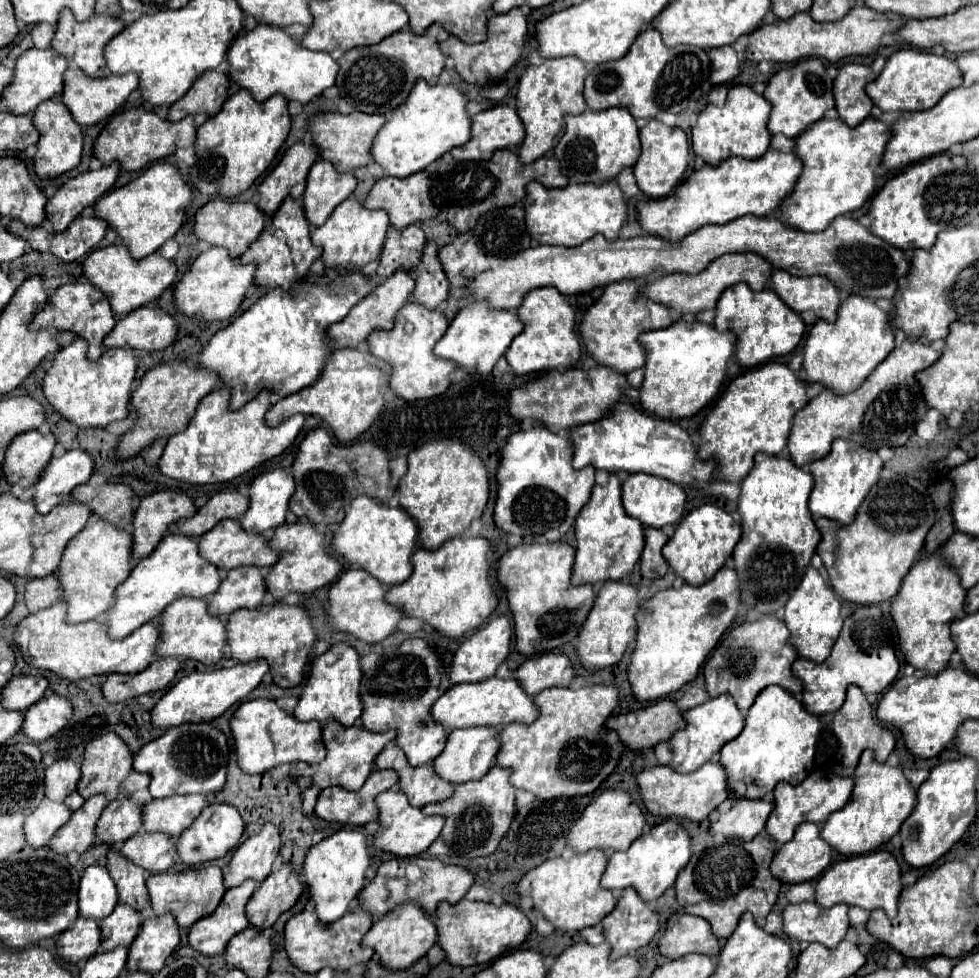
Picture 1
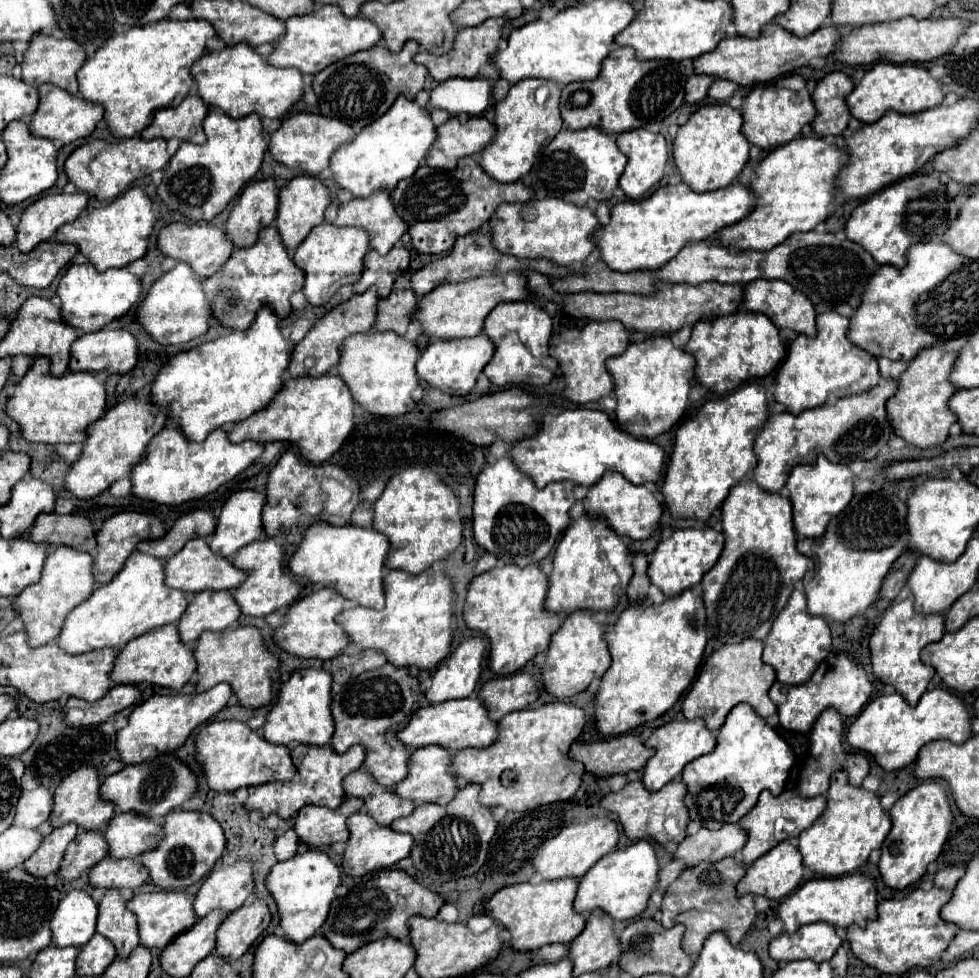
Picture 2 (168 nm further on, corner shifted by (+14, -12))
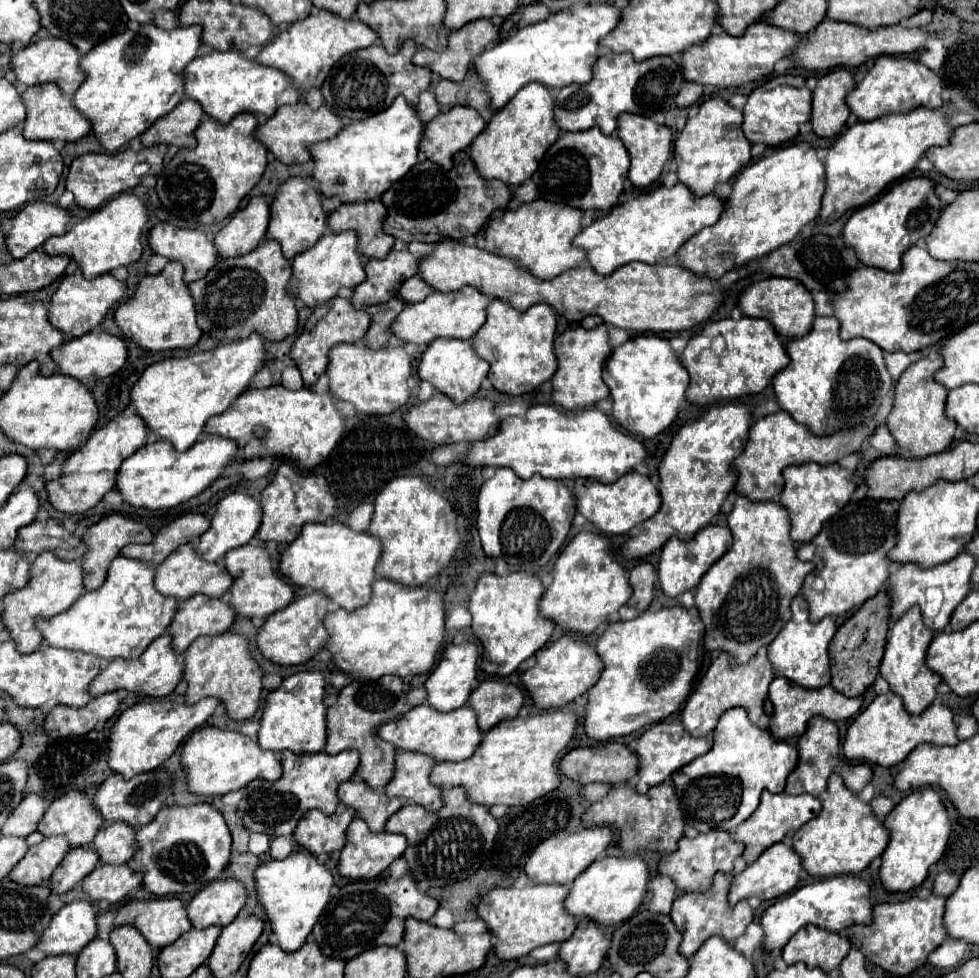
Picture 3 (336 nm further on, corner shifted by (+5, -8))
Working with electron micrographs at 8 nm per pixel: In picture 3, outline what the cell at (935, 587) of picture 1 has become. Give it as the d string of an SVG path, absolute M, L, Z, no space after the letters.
M912 607L908 613L904 613L890 629L890 637L886 643L884 659L880 663L880 675L886 679L890 689L902 697L904 707L908 713L918 715L924 709L932 705L936 699L936 685L940 683L940 675L936 675L932 669L926 667L926 649L932 641L934 633L922 623L922 615L918 607Z

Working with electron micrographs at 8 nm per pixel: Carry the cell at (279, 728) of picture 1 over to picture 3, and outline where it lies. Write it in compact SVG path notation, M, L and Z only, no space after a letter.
M202 727L190 735L182 749L182 767L188 779L188 791L194 795L226 795L246 787L254 779L278 781L282 775L276 751L262 751L254 737L216 727Z

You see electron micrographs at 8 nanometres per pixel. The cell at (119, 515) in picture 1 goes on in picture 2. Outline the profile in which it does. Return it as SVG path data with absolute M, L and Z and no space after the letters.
M41 513L33 525L33 531L29 533L29 539L35 543L71 545L91 555L97 551L93 521L85 515Z

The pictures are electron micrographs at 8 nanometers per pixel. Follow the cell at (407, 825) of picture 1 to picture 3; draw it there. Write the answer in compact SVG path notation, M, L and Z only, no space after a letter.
M354 817L348 831L346 831L346 845L340 851L340 861L338 861L338 873L346 879L374 879L378 877L384 869L388 869L388 865L402 857L406 849L406 837L398 835L398 833L372 833L368 829L368 825L360 819Z

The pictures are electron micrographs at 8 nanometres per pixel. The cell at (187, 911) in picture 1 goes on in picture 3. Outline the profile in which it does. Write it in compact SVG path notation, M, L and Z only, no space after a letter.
M180 899L128 901L116 911L114 927L118 925L136 927L148 939L148 945L156 949L168 947L182 933L190 931L186 907Z

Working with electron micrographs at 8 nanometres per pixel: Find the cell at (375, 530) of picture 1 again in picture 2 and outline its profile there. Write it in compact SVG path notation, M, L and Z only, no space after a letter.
M325 521L313 523L305 539L299 543L295 555L289 561L289 569L307 577L313 583L327 583L327 587L335 587L345 599L363 605L363 607L383 607L385 589L383 589L383 573L385 559L389 553L389 539L375 531L373 527L355 527L355 525L329 525Z

